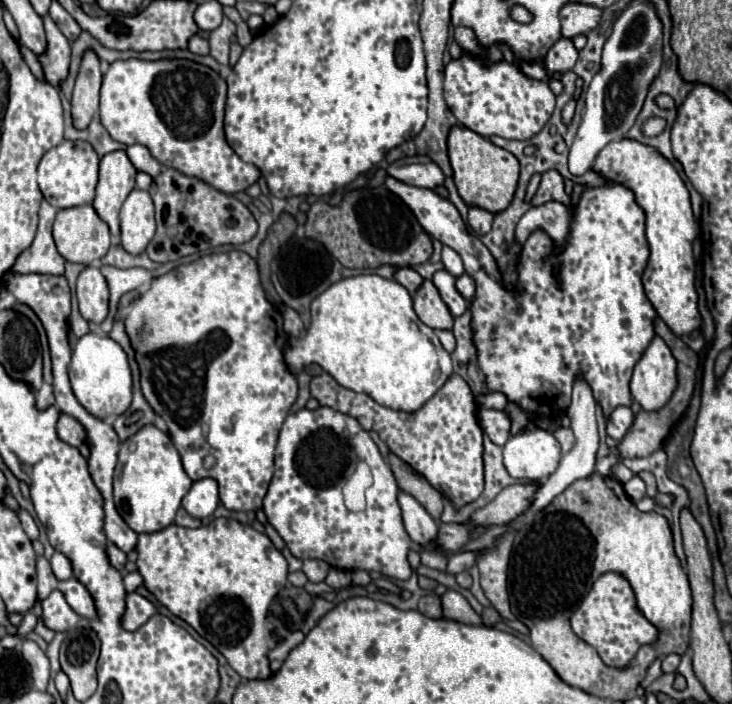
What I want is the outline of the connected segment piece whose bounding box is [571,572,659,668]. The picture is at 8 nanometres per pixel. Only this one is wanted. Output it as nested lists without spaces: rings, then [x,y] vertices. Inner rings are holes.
[[[605,572],[595,580],[591,592],[573,612],[571,628],[581,640],[591,644],[599,652],[601,660],[607,666],[615,668],[629,664],[641,646],[655,644],[659,640],[659,630],[639,610],[629,580],[617,572]]]

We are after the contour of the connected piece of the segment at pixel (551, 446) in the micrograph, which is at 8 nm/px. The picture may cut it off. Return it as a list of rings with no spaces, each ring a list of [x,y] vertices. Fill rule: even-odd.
[[[541,428],[511,436],[503,448],[503,464],[517,480],[543,480],[555,472],[559,460],[559,442]]]

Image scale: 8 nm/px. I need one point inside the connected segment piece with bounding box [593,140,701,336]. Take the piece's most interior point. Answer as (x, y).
(669, 279)

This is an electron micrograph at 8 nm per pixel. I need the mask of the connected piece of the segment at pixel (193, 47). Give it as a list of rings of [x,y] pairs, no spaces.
[[[201,34],[193,36],[193,38],[189,40],[189,50],[191,50],[193,54],[199,54],[199,56],[209,56],[209,42],[207,42],[207,38],[201,36]]]

